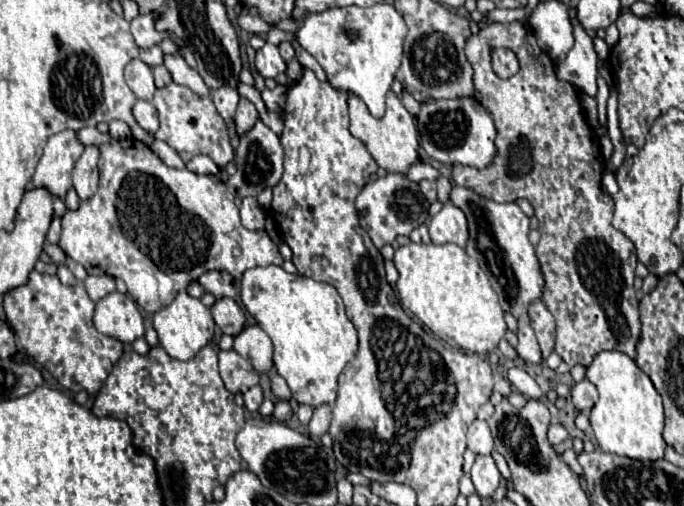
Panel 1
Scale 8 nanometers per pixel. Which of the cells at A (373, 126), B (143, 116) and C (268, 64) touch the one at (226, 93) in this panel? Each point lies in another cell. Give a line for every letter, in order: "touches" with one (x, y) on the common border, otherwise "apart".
A: apart
B: apart
C: apart

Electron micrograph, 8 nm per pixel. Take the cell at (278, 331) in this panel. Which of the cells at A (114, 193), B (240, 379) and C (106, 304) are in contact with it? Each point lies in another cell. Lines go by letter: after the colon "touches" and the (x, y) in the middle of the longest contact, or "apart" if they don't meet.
A: touches (259, 266)
B: apart
C: apart

